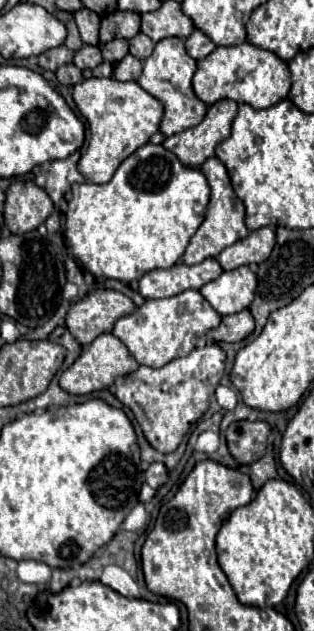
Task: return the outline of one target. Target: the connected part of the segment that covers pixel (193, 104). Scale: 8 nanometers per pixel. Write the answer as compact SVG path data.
M163 38L161 42L157 42L153 54L143 62L143 74L139 76L137 82L141 84L143 90L147 90L165 106L165 116L159 128L165 136L173 136L199 124L207 112L207 104L201 102L191 88L191 78L197 68L195 64L197 62L187 54L185 42L181 38Z

